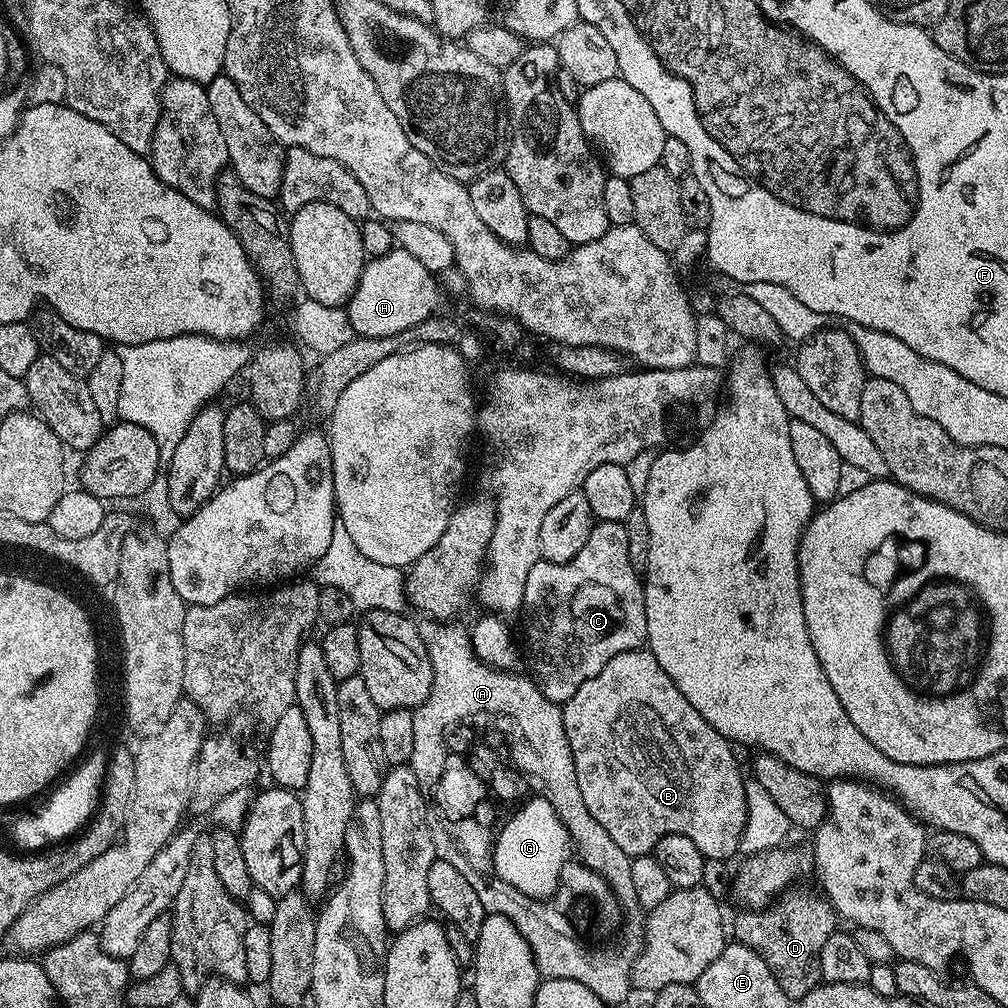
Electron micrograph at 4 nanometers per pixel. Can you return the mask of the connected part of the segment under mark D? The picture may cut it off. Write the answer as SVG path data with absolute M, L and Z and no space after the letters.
M796 891L777 896L765 908L740 910L740 913L730 920L731 935L732 932L736 935L733 936L735 943L745 944L762 958L762 962L766 962L766 966L770 966L774 978L778 978L778 986L782 986L782 990L792 1002L799 1002L822 982L822 945L838 928L836 912L823 895L807 896L804 892Z

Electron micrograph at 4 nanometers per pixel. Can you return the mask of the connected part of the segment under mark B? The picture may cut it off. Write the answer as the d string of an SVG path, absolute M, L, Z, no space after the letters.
M647 650L619 652L614 658L610 658L610 662L606 662L606 666L602 666L602 670L598 670L594 678L578 686L574 698L563 704L562 715L566 738L570 742L570 750L574 758L574 770L578 774L578 790L582 790L582 800L586 802L586 808L590 810L590 814L594 814L602 830L606 830L606 834L610 834L610 838L614 838L616 845L621 850L626 850L628 856L647 857L655 849L661 836L670 834L682 834L690 838L690 842L698 846L705 860L731 861L732 855L740 852L742 830L746 826L746 790L744 789L746 776L740 773L740 764L732 753L733 745L725 736L718 734L718 730L714 730L714 726L710 726L710 722L706 722L706 718L702 718L702 714L698 714L698 710L694 710L694 706L690 706L686 698L682 698L682 690L678 690L670 674L666 674L666 670L658 666L658 658L654 658L652 652Z

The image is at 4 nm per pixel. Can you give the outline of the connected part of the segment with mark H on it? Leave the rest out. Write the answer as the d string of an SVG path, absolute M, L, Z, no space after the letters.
M393 248L385 255L371 257L365 263L346 311L357 335L392 337L435 315L441 309L442 298L437 277L426 270L414 255Z

